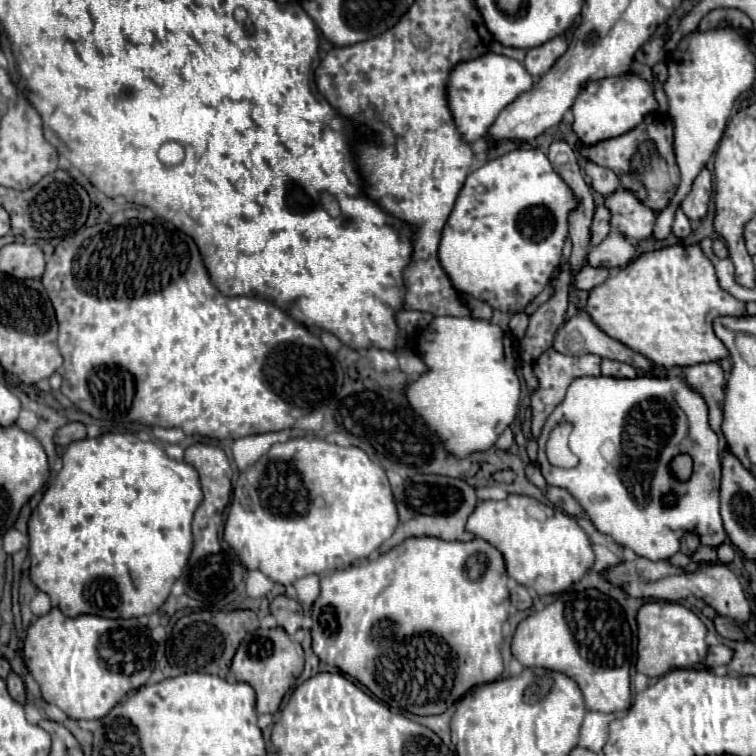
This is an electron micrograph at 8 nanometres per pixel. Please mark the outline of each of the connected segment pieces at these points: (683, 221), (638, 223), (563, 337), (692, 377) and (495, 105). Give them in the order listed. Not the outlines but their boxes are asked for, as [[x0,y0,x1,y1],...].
[[672,210,691,240],[605,188,655,238],[553,308,651,370],[685,362,725,432],[449,54,533,142]]

